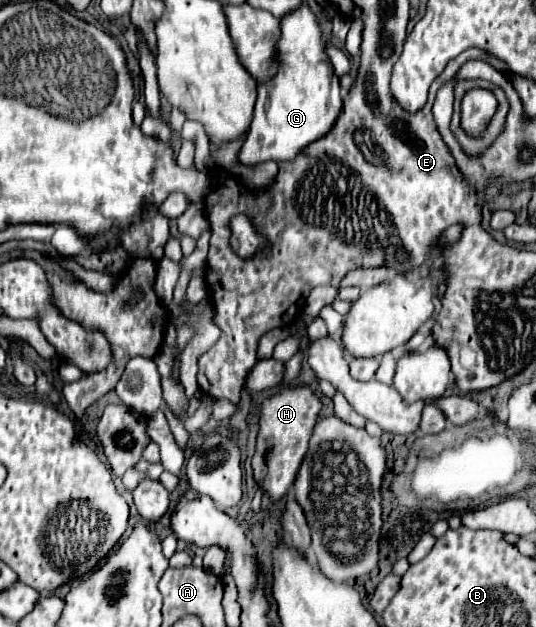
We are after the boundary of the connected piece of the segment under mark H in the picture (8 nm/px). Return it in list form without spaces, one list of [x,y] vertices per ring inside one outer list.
[[[282,387],[276,395],[264,401],[260,417],[260,433],[256,441],[256,453],[252,457],[254,477],[260,487],[264,487],[272,499],[284,497],[292,487],[296,471],[308,451],[308,439],[312,427],[316,425],[322,401],[308,387]]]

